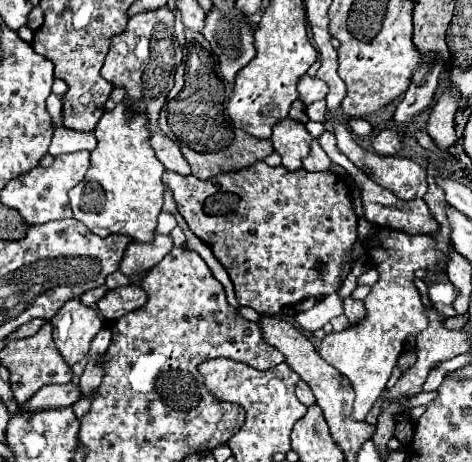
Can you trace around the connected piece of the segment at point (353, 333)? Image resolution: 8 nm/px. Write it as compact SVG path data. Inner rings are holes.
M379 228L373 242L375 244L369 246L367 254L373 260L373 268L379 272L379 280L371 286L371 292L363 300L367 308L365 320L349 326L347 332L325 336L319 348L321 358L353 382L357 394L353 404L353 420L365 420L371 406L383 394L391 370L403 352L403 342L409 336L421 334L421 330L429 326L421 292L415 286L415 272L419 268L441 268L445 264L445 254L435 248L437 240L431 234L411 236L407 232Z

